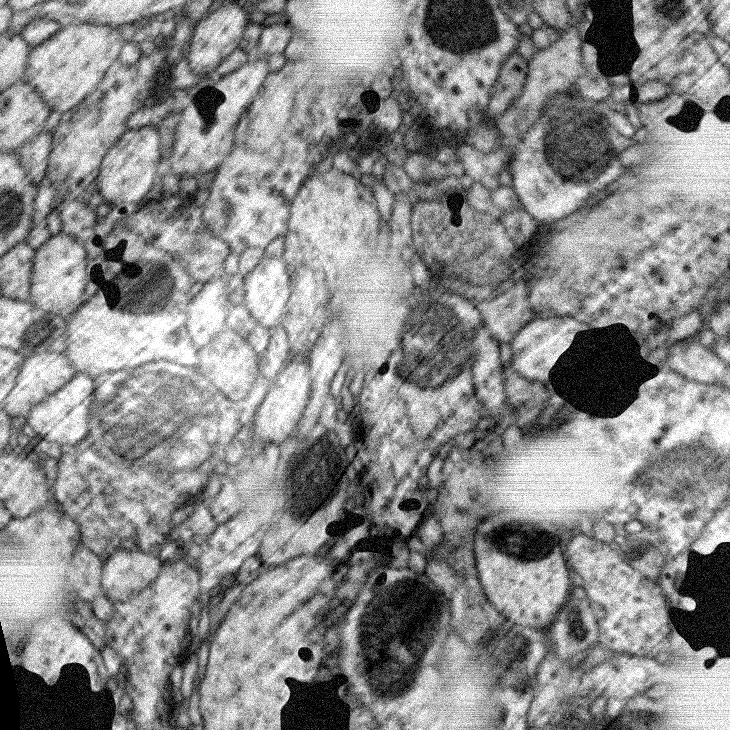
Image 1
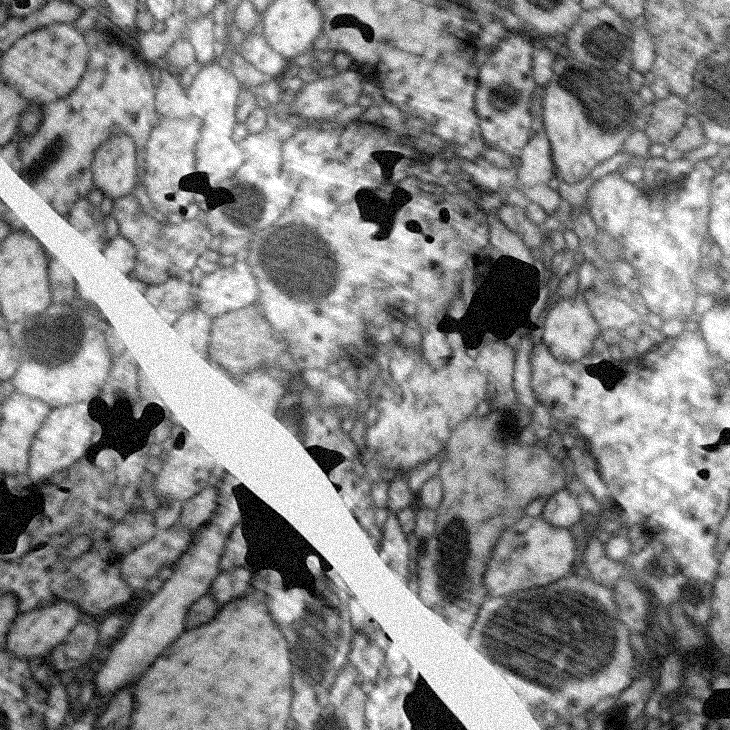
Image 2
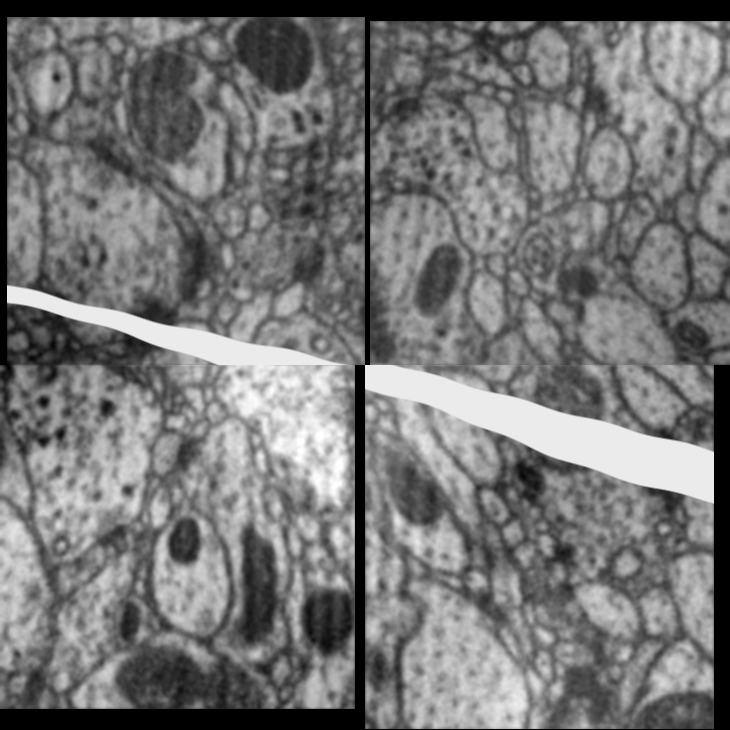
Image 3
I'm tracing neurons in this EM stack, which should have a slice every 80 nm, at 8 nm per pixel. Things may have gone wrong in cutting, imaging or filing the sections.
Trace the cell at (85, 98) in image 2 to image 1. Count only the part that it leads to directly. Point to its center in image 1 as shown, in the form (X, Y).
(82, 138)

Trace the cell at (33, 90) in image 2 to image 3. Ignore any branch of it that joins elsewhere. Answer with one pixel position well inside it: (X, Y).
(684, 59)

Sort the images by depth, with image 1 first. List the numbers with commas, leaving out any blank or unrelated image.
1, 3, 2

